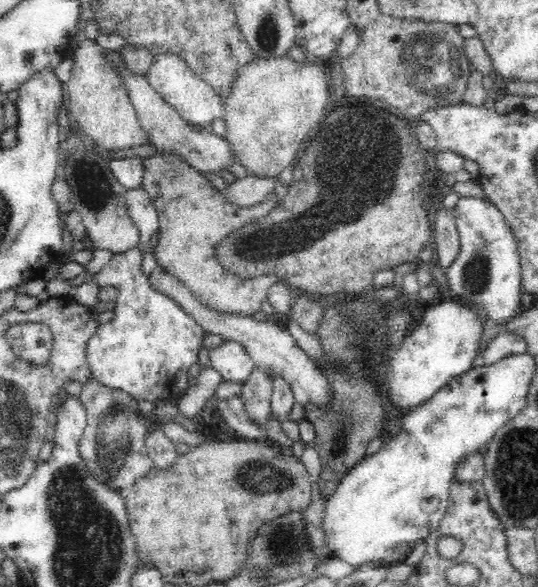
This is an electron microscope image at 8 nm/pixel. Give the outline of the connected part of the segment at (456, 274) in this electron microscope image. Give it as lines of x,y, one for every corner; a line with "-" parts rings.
460,197
452,214
456,217
461,250
456,261
446,270
450,290
468,302
460,305
478,308
486,322
504,324
508,318
521,316
521,265
516,236
504,215
492,203
476,197

